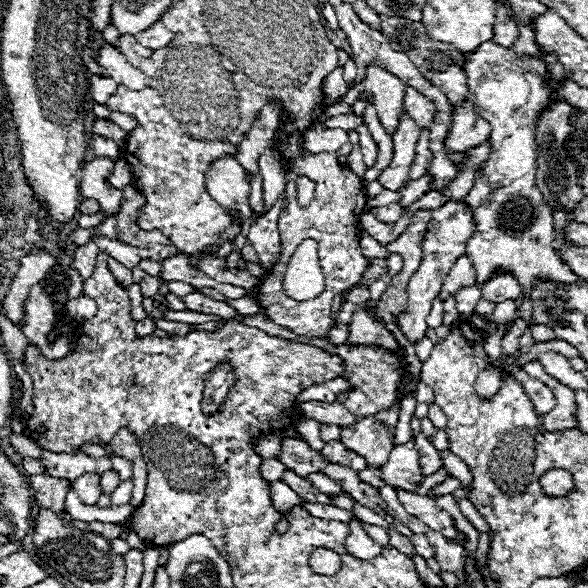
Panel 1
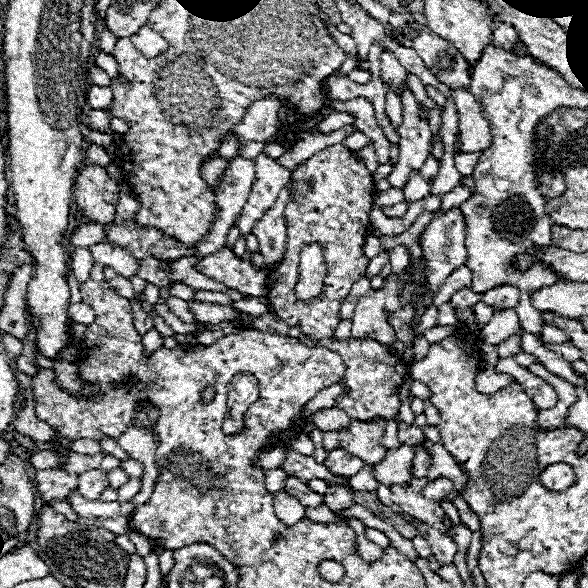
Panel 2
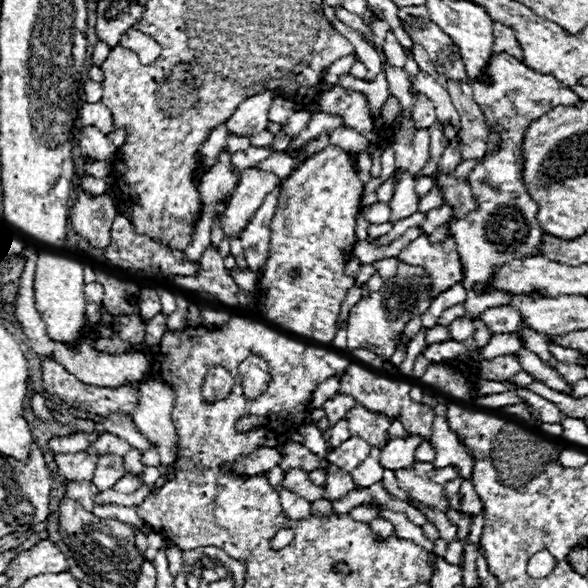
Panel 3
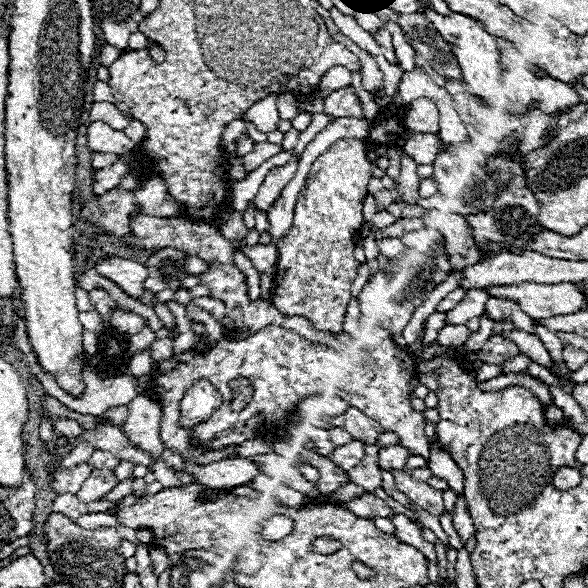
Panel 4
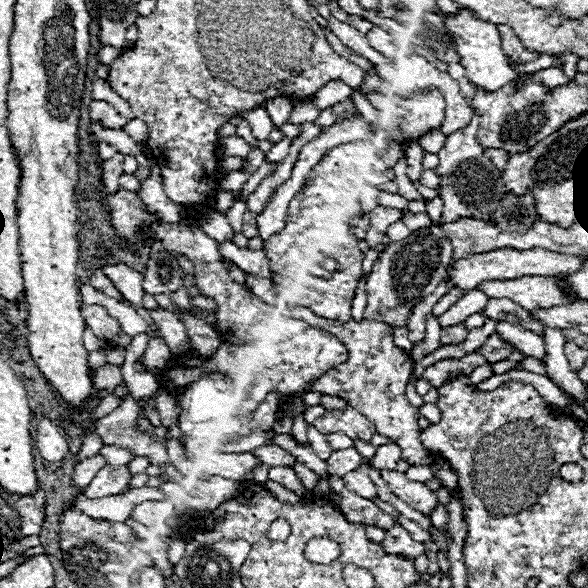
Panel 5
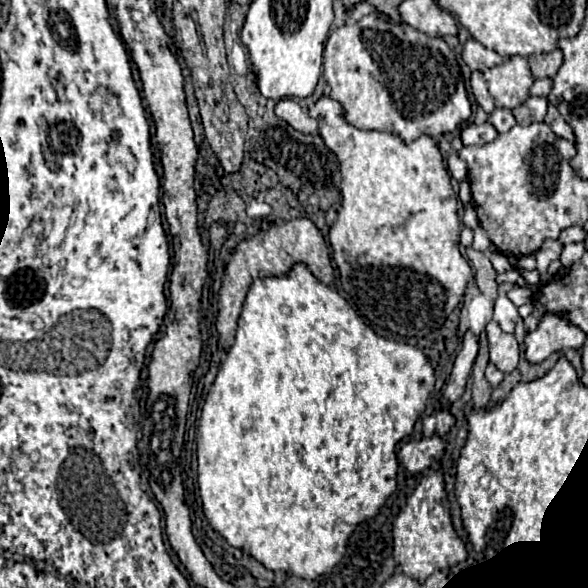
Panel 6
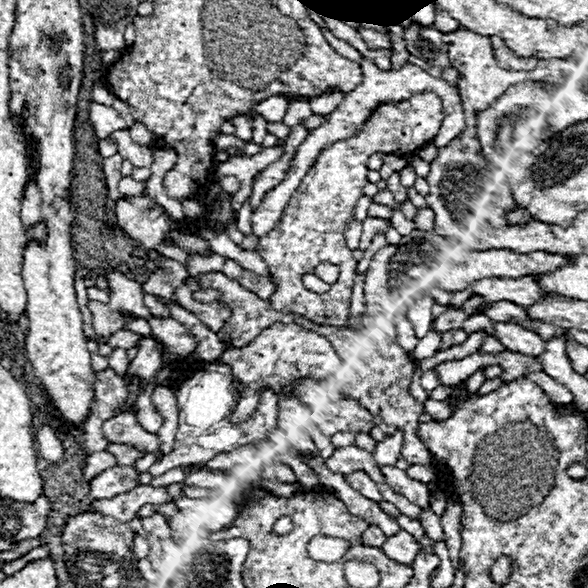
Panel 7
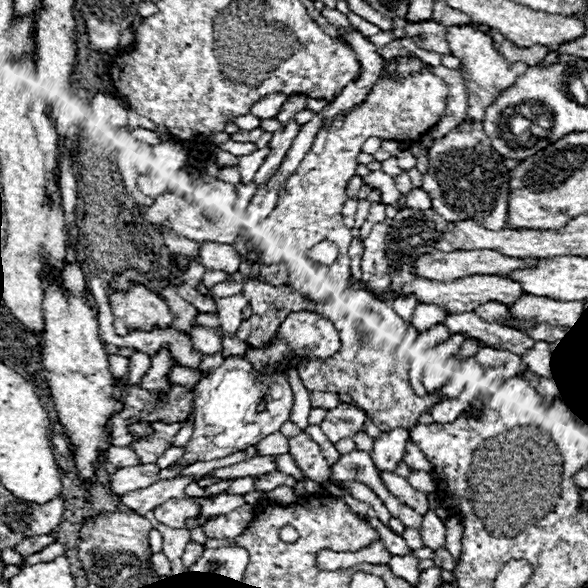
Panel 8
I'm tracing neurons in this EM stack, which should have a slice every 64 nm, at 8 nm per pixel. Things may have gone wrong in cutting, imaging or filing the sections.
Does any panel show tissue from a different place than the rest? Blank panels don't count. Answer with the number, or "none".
6

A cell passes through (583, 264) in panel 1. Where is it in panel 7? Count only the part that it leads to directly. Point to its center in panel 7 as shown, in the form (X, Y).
(458, 272)

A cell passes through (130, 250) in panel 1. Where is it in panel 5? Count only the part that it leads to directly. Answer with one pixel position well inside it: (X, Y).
(130, 283)

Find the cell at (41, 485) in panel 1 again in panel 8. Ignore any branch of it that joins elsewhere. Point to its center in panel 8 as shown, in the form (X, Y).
(120, 458)

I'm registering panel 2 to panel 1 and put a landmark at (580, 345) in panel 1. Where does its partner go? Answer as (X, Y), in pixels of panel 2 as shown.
(581, 345)

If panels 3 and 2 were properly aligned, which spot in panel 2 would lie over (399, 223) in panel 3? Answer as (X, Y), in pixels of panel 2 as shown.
(410, 206)

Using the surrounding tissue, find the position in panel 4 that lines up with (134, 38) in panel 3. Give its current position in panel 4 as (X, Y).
(142, 41)

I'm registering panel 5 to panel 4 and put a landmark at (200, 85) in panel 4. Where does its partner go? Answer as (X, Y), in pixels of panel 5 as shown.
(195, 86)

